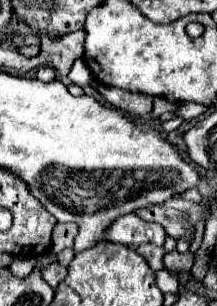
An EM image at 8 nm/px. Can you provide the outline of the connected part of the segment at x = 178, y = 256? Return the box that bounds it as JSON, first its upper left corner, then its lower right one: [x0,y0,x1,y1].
[165,253,193,273]

